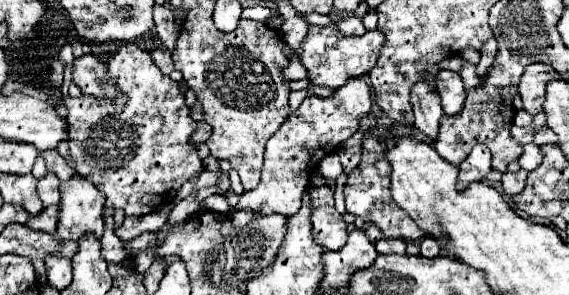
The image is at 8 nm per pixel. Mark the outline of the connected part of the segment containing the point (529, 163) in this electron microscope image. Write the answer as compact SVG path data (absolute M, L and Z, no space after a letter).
M528 143L528 145L522 147L522 155L518 159L518 163L520 163L522 169L532 171L532 169L536 169L536 165L540 165L540 161L542 161L542 153L540 153L538 145Z

